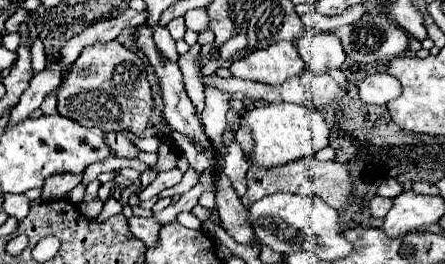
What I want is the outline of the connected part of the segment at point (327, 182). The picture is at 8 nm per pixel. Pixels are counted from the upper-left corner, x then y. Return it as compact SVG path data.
M313 157L303 161L293 161L291 165L281 165L279 169L259 169L257 165L249 163L247 171L247 193L241 197L243 205L251 205L259 201L265 195L271 193L293 193L293 195L305 195L305 197L321 197L323 201L331 203L335 209L343 209L347 197L351 195L351 177L347 173L347 165L337 161L317 161Z

